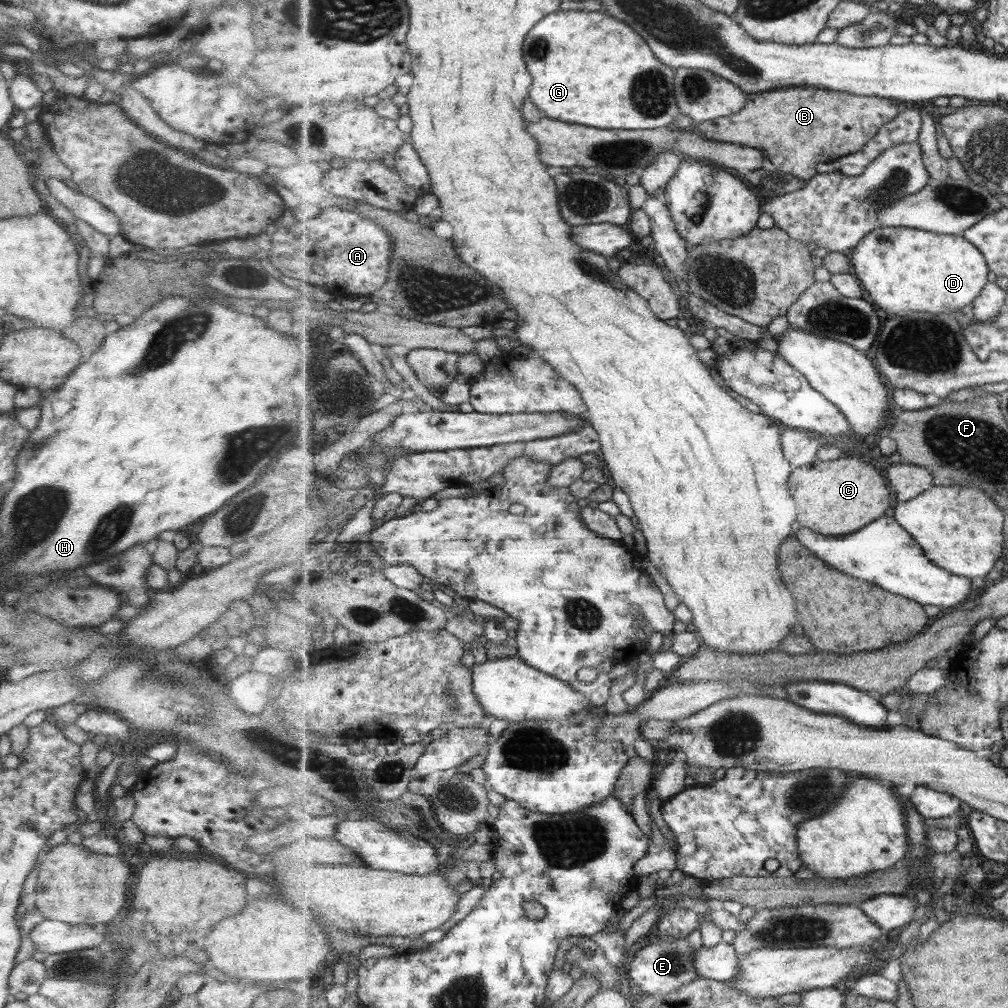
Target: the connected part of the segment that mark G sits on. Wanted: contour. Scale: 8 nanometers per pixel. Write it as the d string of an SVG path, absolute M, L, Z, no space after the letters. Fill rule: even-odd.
M585 9L581 10L559 10L546 16L540 23L537 23L533 27L532 31L529 31L527 40L524 46L525 62L529 64L529 72L533 72L533 86L530 91L531 100L553 120L565 120L565 122L573 124L582 124L585 126L602 128L605 130L611 129L625 129L625 130L647 130L647 129L661 129L672 127L677 116L681 114L680 105L676 99L676 69L663 64L653 49L649 46L649 43L645 41L645 38L641 37L638 32L635 32L625 21L619 20L609 13L603 11L589 12Z

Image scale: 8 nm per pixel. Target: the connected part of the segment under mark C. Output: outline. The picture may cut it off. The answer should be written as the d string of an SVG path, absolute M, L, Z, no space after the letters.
M857 454L839 460L822 461L816 457L813 463L795 467L788 480L793 488L797 508L801 510L799 524L825 532L825 536L850 535L865 528L873 520L885 516L887 508L894 506L891 500L889 481L885 480L884 469L866 464Z

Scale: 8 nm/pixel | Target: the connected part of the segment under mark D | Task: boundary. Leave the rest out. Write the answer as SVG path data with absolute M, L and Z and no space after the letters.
M877 227L853 250L851 260L873 304L889 314L959 311L975 303L991 272L985 254L965 237L907 227Z

